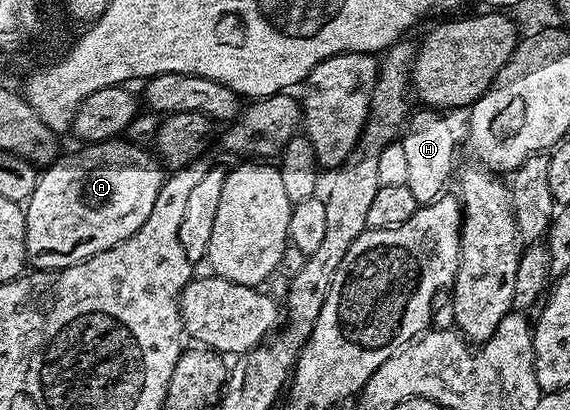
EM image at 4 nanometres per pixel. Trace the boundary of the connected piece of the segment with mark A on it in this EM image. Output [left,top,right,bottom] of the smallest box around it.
[25,138,164,270]

